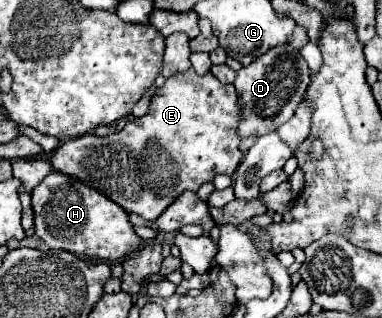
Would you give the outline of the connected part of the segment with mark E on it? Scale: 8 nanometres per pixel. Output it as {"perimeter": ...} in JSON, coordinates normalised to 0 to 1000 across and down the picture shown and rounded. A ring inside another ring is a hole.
{"perimeter":[[[490,217],[484,230],[442,242],[432,267],[411,280],[390,349],[374,368],[348,374],[312,418],[280,431],[212,425],[202,431],[202,443],[170,443],[144,469],[134,519],[144,538],[191,550],[238,582],[243,594],[317,645],[332,670],[359,670],[385,695],[406,695],[479,601],[516,601],[531,575],[558,569],[568,544],[615,544],[631,506],[626,431],[615,418],[620,374],[626,330],[615,274],[584,267],[552,230],[516,236],[505,217]]]}

